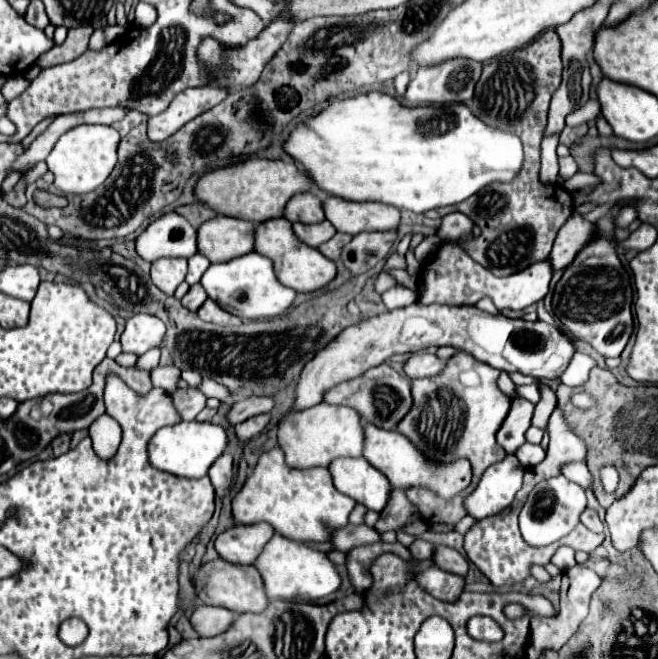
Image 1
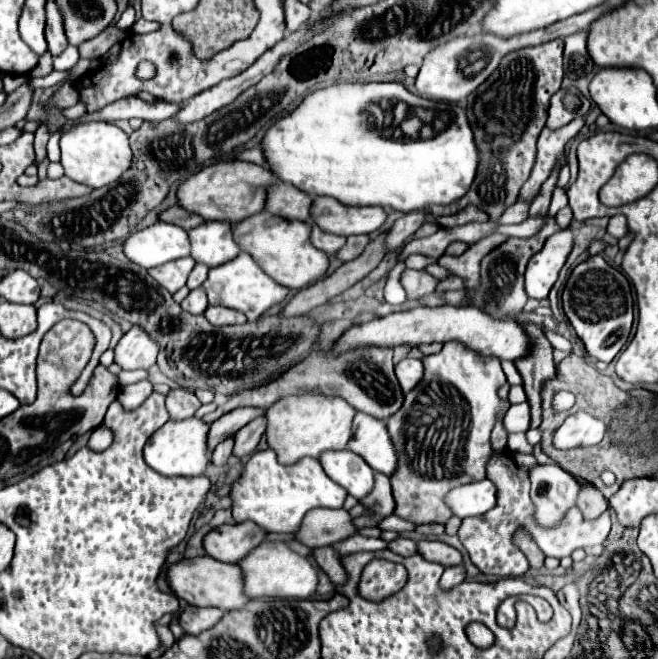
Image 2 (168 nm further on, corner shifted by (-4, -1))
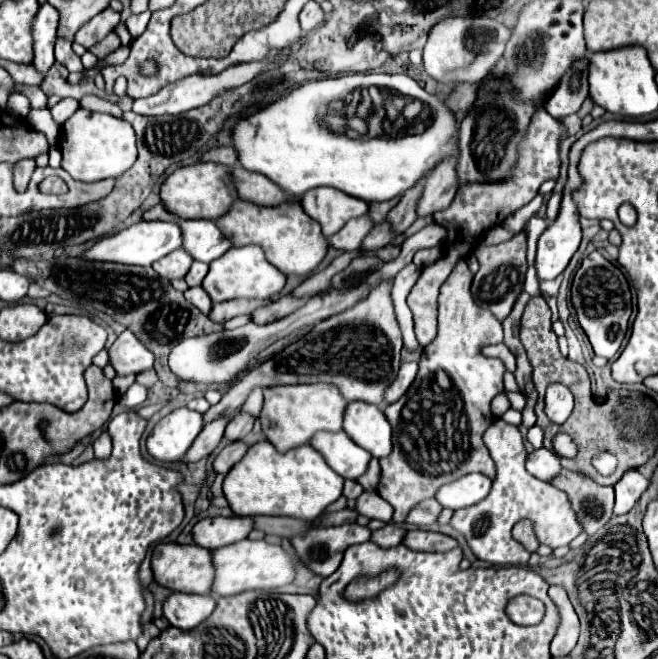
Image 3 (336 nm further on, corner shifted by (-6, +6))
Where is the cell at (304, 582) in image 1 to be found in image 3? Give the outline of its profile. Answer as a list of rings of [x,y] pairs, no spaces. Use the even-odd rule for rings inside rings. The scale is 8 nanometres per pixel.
[[[239,540],[235,544],[217,548],[211,552],[211,564],[215,568],[213,576],[213,596],[233,596],[245,590],[271,590],[289,584],[295,578],[295,570],[291,566],[291,556],[275,544],[267,544],[265,540]]]

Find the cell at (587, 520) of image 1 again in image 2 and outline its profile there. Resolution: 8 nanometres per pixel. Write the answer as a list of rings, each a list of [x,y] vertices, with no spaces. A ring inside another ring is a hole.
[[[589,485],[589,487],[581,489],[581,497],[577,499],[577,507],[581,509],[585,519],[593,521],[593,519],[603,515],[603,511],[607,509],[607,501],[605,501],[605,497],[597,489],[593,489]]]

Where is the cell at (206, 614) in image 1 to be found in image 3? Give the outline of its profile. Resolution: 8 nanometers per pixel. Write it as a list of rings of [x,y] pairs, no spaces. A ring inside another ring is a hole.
[[[173,592],[163,602],[163,616],[169,620],[171,626],[181,630],[191,630],[199,626],[205,618],[211,616],[217,602],[213,596],[199,596],[199,594],[183,594]]]

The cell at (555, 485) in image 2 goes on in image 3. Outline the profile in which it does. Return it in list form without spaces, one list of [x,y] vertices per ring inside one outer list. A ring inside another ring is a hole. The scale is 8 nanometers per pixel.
[[[539,448],[539,450],[533,450],[529,456],[527,456],[527,462],[525,462],[527,470],[543,480],[543,482],[549,482],[555,474],[559,474],[559,456],[553,452],[553,450],[547,450],[547,448]]]

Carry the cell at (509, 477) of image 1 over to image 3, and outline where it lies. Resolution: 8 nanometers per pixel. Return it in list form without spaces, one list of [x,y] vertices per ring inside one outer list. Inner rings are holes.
[[[467,474],[455,482],[443,484],[435,492],[435,500],[443,508],[459,510],[483,500],[491,490],[491,480],[483,474]]]

